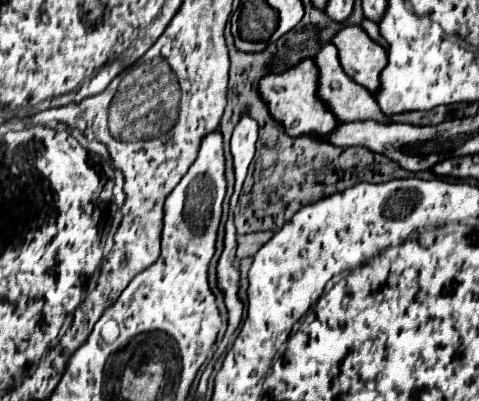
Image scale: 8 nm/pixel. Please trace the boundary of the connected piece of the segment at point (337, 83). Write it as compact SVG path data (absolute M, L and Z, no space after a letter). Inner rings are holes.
M333 44L321 46L319 54L315 56L315 66L319 70L319 100L327 102L327 106L331 106L331 112L335 112L335 118L339 118L339 122L361 122L361 120L377 120L377 122L389 122L387 116L383 116L383 112L379 110L373 94L369 90L365 90L363 86L355 84L339 66L339 58L337 58L337 48Z

